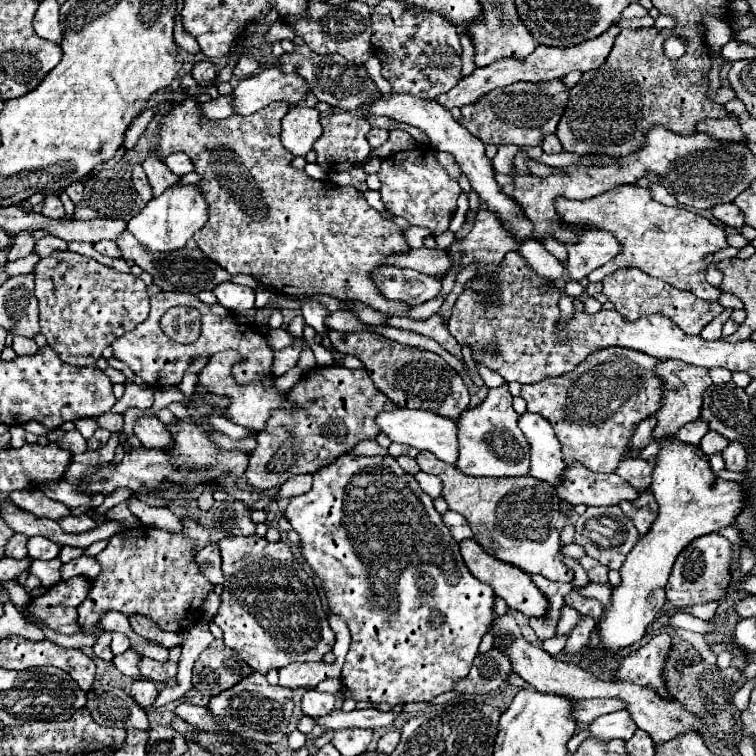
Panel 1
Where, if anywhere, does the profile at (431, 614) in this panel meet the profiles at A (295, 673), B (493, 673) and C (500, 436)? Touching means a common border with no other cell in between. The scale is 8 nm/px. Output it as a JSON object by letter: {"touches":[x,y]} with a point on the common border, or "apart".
{"A":{"touches":[342,666]},"B":{"touches":[467,673]},"C":"apart"}

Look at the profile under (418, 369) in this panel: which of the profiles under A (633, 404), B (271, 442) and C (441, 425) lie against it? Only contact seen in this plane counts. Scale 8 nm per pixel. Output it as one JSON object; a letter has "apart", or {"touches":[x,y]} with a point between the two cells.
{"A":"apart","B":{"touches":[379,389]},"C":{"touches":[428,411]}}

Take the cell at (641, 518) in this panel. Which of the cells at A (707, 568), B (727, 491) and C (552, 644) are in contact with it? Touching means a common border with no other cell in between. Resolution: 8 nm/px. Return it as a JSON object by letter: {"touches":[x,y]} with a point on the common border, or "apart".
{"A":"apart","B":{"touches":[657,511]},"C":"apart"}

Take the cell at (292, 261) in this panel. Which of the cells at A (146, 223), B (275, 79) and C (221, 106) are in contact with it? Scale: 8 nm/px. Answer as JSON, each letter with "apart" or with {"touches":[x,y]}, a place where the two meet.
{"A":{"touches":[207,207]},"B":{"touches":[263,107]},"C":{"touches":[210,118]}}

